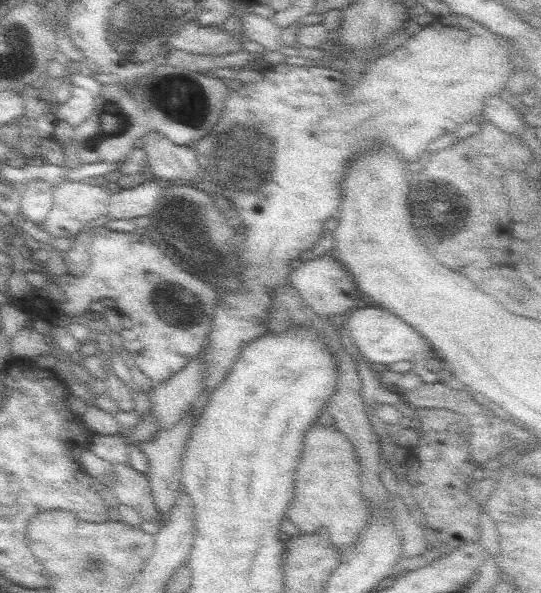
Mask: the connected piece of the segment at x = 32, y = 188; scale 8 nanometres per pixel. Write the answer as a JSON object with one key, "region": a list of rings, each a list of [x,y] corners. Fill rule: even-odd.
{"region":[[[33,180],[22,194],[22,212],[26,218],[42,227],[53,205],[55,187],[51,180]]]}

